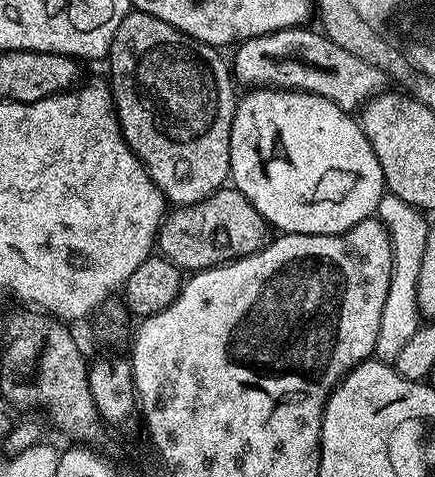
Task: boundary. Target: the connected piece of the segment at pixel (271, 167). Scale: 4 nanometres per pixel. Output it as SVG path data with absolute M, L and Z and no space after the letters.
M255 88L247 95L238 99L233 120L233 132L229 140L229 160L231 161L230 181L236 190L242 191L249 202L258 207L261 216L268 227L284 234L312 234L325 236L326 234L344 234L349 228L361 224L361 220L372 217L378 211L379 201L385 196L383 173L381 164L377 164L377 156L365 136L362 125L355 122L350 113L342 110L337 104L325 100L316 94L305 94L301 90L280 90L278 88Z

